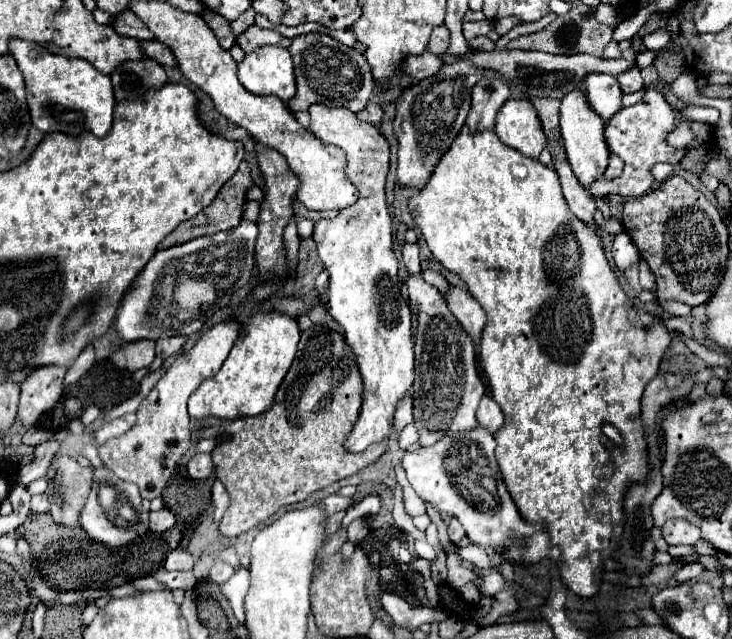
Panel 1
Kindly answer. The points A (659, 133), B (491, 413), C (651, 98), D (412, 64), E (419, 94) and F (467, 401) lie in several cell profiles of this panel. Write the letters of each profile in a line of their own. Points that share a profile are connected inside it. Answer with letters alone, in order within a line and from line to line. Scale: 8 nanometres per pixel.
A C
B
D
E
F

